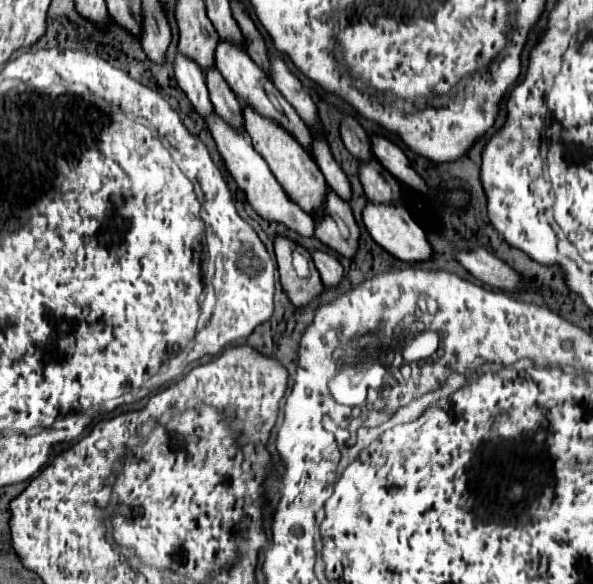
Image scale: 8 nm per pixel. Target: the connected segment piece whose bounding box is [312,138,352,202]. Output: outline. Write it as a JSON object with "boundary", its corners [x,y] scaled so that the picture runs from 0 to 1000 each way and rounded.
{"boundary":[[[530,236],[530,257],[526,257],[526,264],[530,264],[533,281],[536,281],[536,288],[543,291],[553,318],[556,318],[567,332],[577,332],[577,339],[583,339],[583,346],[590,346],[590,342],[594,342],[590,308],[587,308],[587,301],[580,298],[580,291],[567,281],[567,274],[563,274],[560,264],[556,264],[553,247],[550,247],[543,236]]]}

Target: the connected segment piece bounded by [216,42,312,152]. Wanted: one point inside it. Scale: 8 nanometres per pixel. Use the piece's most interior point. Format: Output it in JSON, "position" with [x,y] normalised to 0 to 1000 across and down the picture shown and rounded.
{"position":[427,151]}

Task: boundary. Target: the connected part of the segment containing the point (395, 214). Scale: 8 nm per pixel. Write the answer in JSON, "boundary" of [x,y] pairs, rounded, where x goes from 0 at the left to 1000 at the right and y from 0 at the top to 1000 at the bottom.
{"boundary":[[[617,346],[614,356],[614,387],[621,390],[631,414],[637,414],[648,428],[654,428],[661,438],[668,438],[678,449],[698,452],[698,449],[722,449],[732,438],[732,428],[718,408],[715,390],[688,366],[688,360],[675,349],[627,349]]]}

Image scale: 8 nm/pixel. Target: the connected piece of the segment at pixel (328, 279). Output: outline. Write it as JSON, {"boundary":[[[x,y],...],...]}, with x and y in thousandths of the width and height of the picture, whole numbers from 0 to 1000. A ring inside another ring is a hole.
{"boundary":[[[526,432],[526,442],[543,473],[543,483],[550,490],[573,490],[573,483],[580,479],[580,462],[577,462],[573,449],[550,432]]]}

